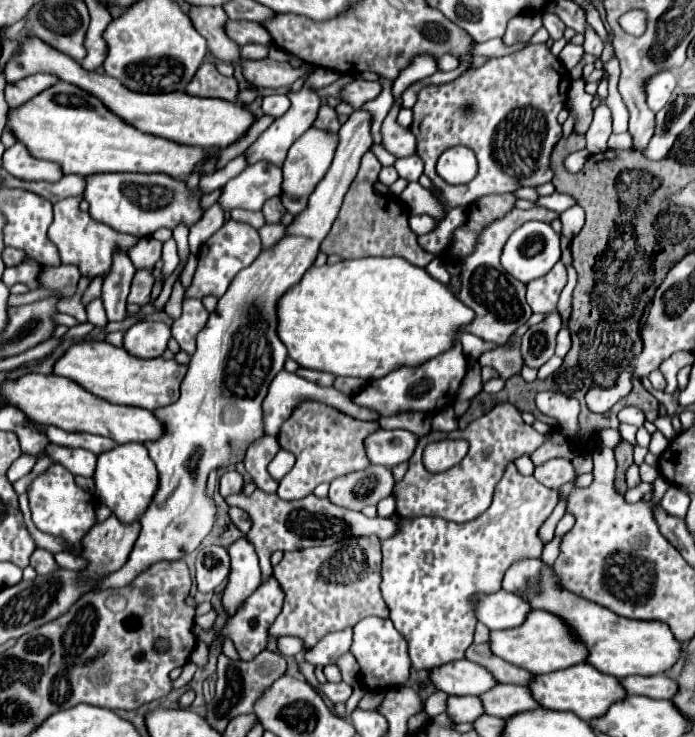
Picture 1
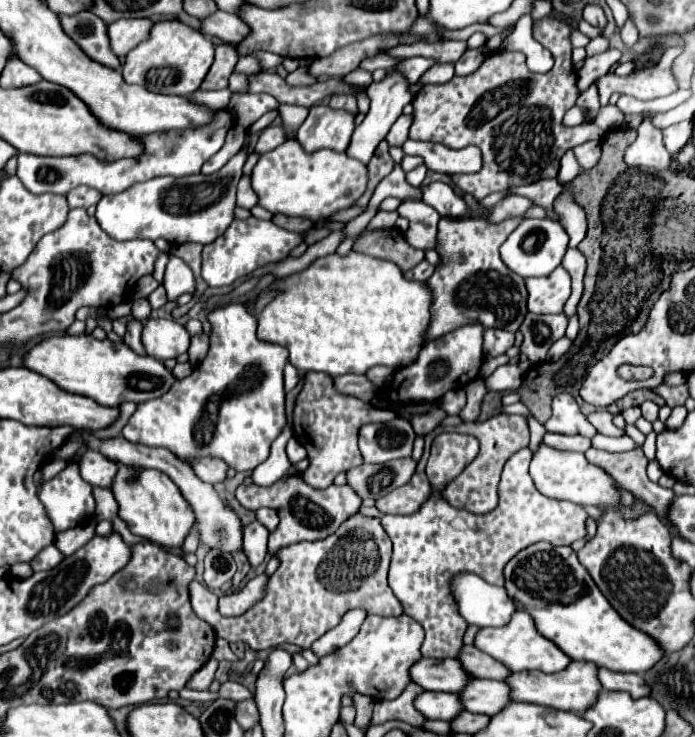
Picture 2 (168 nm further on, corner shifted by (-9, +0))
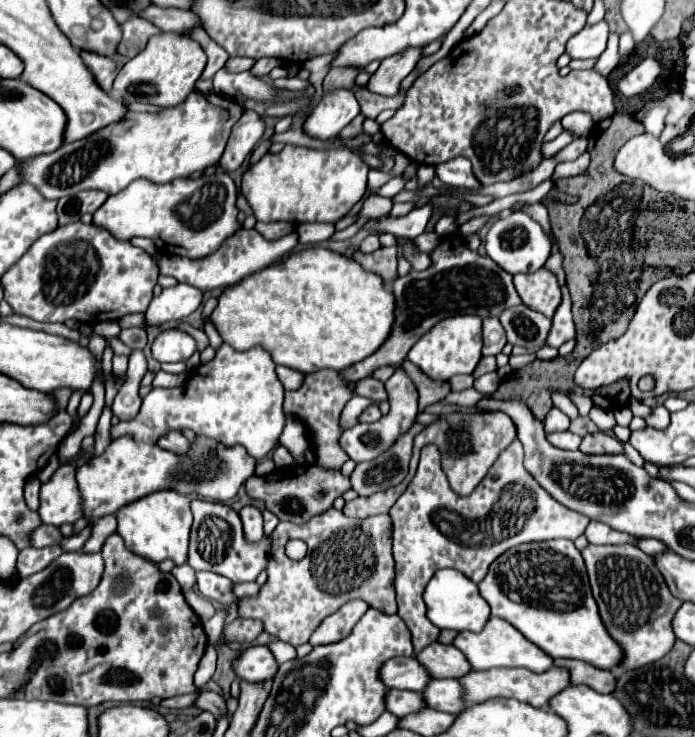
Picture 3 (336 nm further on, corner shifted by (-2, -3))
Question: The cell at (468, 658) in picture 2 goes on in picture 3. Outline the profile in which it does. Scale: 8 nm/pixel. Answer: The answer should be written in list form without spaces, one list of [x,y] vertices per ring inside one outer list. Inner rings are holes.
[[[428,645],[416,659],[428,669],[434,679],[462,679],[472,671],[468,659],[454,645]]]

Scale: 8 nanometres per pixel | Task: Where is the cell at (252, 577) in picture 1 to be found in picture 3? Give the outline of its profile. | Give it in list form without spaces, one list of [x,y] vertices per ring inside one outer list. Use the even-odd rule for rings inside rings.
[[[244,507],[240,511],[240,519],[244,525],[244,537],[248,543],[256,543],[264,537],[262,533],[262,513],[256,507]]]

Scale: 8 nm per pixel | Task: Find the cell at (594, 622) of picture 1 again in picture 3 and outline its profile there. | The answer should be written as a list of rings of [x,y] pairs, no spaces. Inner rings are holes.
[[[570,539],[526,543],[506,551],[502,557],[498,557],[498,561],[494,561],[494,565],[490,565],[490,571],[478,589],[492,607],[492,615],[512,623],[528,641],[538,645],[552,659],[580,659],[600,669],[616,669],[624,659],[624,649],[610,637],[600,619],[598,605],[588,585],[582,555]]]

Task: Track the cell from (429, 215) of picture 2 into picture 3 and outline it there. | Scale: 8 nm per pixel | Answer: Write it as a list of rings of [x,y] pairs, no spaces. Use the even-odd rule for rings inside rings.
[[[404,239],[400,245],[402,245],[402,253],[404,253],[406,261],[412,265],[414,271],[422,271],[422,269],[426,269],[430,265],[430,257],[426,253],[422,253],[422,251],[416,251],[416,247],[412,245],[410,239]]]

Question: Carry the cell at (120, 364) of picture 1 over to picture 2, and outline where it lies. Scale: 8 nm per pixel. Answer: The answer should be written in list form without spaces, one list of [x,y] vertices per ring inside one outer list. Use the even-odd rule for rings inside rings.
[[[89,334],[49,336],[35,344],[23,356],[23,366],[49,378],[59,388],[93,398],[101,406],[119,406],[121,402],[147,402],[169,390],[175,382],[171,372],[151,356],[135,354],[127,344],[97,340]]]

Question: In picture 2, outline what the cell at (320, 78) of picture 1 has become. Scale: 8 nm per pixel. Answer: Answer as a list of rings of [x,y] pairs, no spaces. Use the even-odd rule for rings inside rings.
[[[353,70],[351,74],[345,76],[345,82],[353,82],[353,86],[365,88],[365,86],[369,86],[369,84],[373,82],[373,78],[371,78],[371,72],[365,72],[365,70]]]

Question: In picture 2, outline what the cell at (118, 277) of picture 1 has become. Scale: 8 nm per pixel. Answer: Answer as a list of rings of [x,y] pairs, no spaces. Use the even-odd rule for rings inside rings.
[[[129,322],[127,324],[127,336],[123,338],[123,342],[131,348],[131,350],[137,350],[137,354],[145,354],[143,346],[141,346],[141,322]]]

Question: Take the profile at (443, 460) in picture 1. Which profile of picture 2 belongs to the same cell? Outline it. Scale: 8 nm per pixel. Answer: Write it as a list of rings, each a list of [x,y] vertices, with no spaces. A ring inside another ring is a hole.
[[[449,432],[439,434],[433,440],[431,456],[427,462],[427,478],[431,484],[431,496],[421,504],[415,514],[409,516],[383,516],[383,528],[393,542],[393,560],[389,570],[389,586],[405,608],[405,614],[415,618],[423,630],[425,640],[421,654],[427,658],[457,658],[463,646],[465,620],[457,614],[457,606],[447,590],[447,582],[453,574],[469,570],[479,574],[485,582],[501,586],[505,564],[523,548],[547,540],[553,546],[569,546],[587,536],[587,512],[563,500],[543,496],[529,476],[531,450],[523,448],[513,454],[501,474],[499,504],[489,514],[473,514],[451,506],[443,498],[443,490],[449,480],[457,478],[463,468],[475,458],[477,440],[473,436]]]

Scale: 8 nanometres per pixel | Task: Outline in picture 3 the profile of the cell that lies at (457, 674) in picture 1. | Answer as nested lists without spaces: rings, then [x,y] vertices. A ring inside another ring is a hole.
[[[396,657],[382,665],[382,681],[390,689],[424,691],[432,681],[428,669],[414,657]]]

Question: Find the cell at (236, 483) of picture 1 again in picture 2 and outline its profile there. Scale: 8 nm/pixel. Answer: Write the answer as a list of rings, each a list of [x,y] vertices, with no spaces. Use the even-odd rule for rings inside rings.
[[[193,458],[193,462],[189,462],[189,466],[193,468],[193,472],[209,484],[217,484],[221,480],[225,480],[225,472],[227,472],[227,464],[221,462],[219,458]]]

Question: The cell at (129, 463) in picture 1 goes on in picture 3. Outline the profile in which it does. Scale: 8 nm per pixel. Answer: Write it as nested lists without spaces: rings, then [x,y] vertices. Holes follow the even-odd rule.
[[[174,489],[154,491],[146,497],[132,501],[130,505],[120,507],[116,511],[116,519],[118,519],[118,535],[124,539],[130,551],[154,563],[160,563],[164,559],[172,559],[176,565],[186,563],[188,535],[190,535],[190,525],[192,525],[190,497],[184,497],[176,493]]]

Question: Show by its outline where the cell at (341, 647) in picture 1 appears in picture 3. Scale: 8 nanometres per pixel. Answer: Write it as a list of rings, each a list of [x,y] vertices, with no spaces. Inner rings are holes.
[[[348,601],[346,605],[342,605],[342,609],[322,621],[322,625],[312,633],[310,645],[330,645],[334,641],[342,641],[366,613],[366,609],[368,605],[364,601]]]

